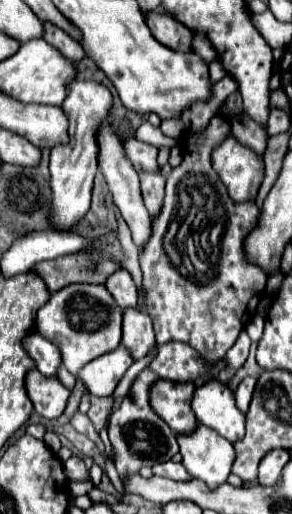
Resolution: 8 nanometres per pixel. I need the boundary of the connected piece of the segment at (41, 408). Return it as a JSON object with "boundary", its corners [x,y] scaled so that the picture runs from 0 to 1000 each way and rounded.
{"boundary":[[[103,718],[89,730],[89,761],[116,788],[116,800],[158,815],[192,815],[219,804],[240,761],[199,733],[158,733],[130,718]]]}

